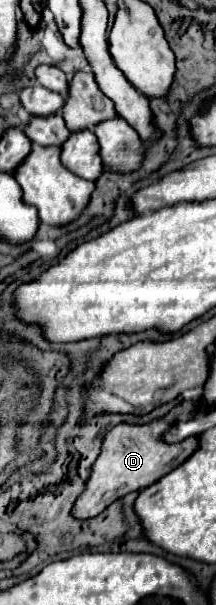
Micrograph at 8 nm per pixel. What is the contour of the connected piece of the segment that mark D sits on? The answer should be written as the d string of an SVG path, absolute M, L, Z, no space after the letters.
M185 400L175 410L171 410L163 420L155 420L145 426L119 424L113 430L109 430L103 440L101 454L91 466L91 476L85 482L85 490L79 494L79 498L71 508L71 516L77 520L93 518L101 514L115 500L123 498L125 494L137 492L141 488L147 488L149 484L157 482L161 476L171 472L175 466L179 466L183 460L187 460L187 456L191 456L191 452L197 448L197 438L191 436L179 444L165 444L161 440L161 434L169 426L173 426L173 422L181 414L195 414L195 410L197 410L197 400Z

